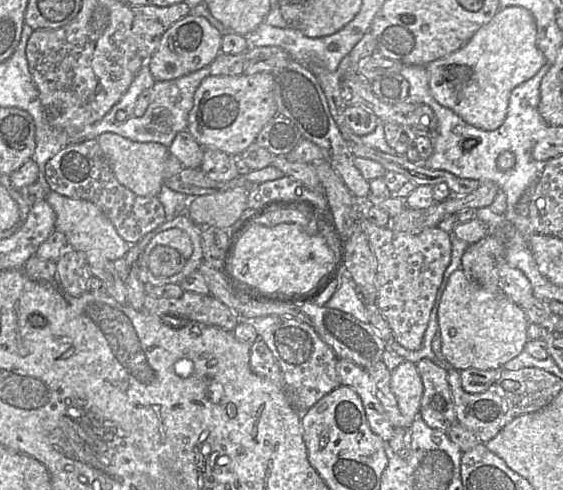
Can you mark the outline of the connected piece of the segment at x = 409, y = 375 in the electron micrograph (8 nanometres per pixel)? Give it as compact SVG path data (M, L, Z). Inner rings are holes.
M403 361L391 371L391 390L396 397L399 410L407 421L414 421L420 414L423 382L417 365Z

